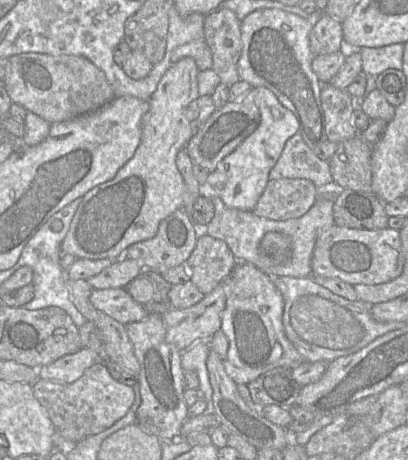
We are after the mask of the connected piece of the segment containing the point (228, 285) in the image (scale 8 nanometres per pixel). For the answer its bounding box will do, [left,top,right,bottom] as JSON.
[221,262,305,384]

